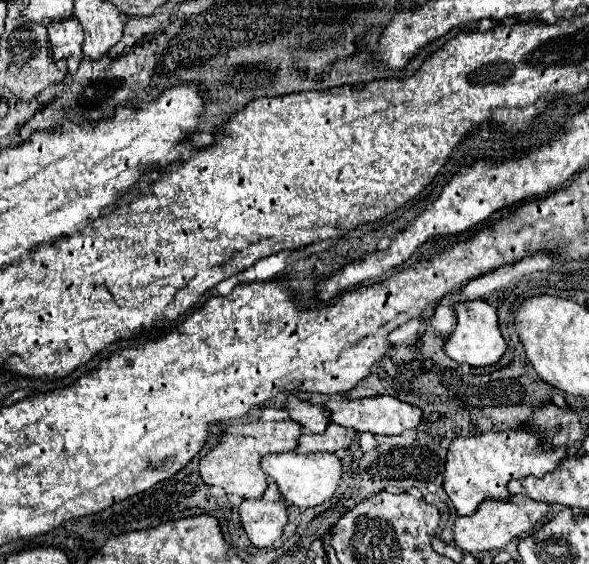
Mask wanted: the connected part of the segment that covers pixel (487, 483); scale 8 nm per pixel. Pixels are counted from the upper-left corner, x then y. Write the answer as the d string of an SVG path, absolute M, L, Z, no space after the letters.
M509 430L509 432L485 432L479 436L469 436L469 438L455 438L447 450L447 462L445 462L445 472L443 472L443 490L451 498L451 504L455 506L459 516L471 516L479 504L487 498L497 498L497 500L507 500L509 490L507 482L517 478L527 478L527 476L543 476L555 466L567 458L565 448L557 448L553 452L545 452L541 448L541 440L523 430Z

